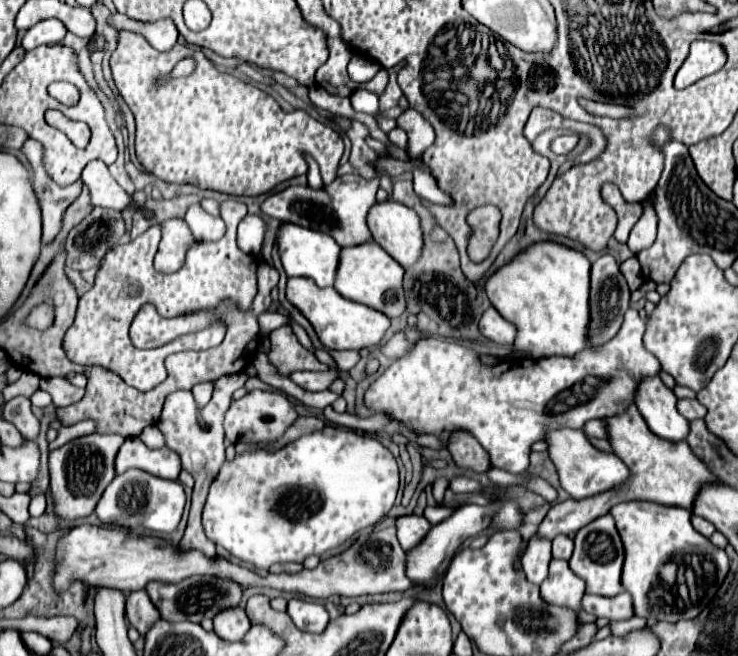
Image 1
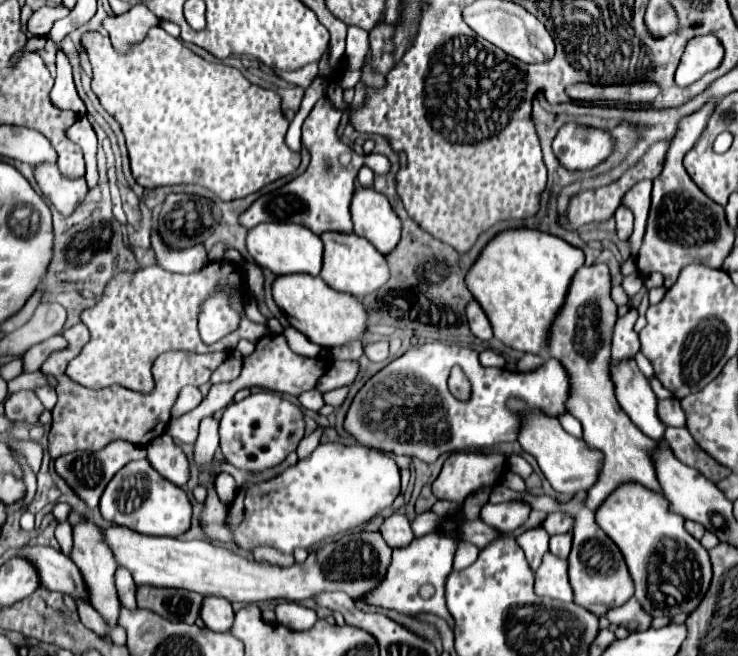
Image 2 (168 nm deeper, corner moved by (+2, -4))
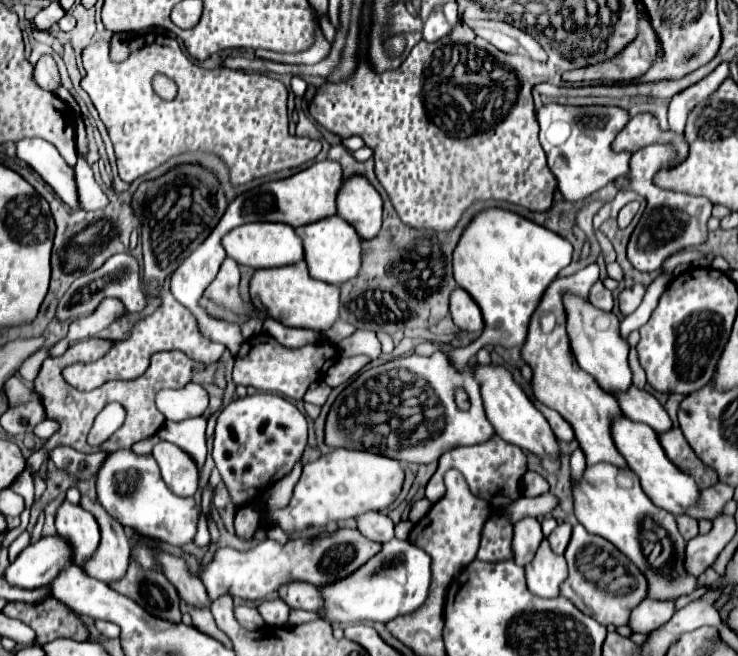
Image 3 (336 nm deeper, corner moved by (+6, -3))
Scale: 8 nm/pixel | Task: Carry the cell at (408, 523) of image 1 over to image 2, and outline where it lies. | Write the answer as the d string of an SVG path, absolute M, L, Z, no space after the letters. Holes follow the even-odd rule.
M394 513L392 517L388 517L382 523L380 531L390 547L406 547L414 539L414 531L410 527L408 517L404 517L400 513Z

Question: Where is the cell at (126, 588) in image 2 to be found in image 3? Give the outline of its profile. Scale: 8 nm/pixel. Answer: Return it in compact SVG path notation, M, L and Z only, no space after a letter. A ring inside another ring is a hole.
M88 496L80 498L80 506L84 510L88 510L98 526L100 526L100 544L96 548L96 552L92 554L92 558L88 558L84 562L84 566L80 566L90 578L102 580L106 584L120 580L128 568L128 560L130 560L130 538L126 536L124 526L120 526L120 522L116 522L102 506L98 500L90 500Z

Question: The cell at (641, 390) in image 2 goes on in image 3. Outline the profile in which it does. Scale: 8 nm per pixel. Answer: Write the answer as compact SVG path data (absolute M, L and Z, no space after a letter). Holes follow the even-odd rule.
M564 292L562 294L564 310L566 310L566 330L572 354L582 370L586 370L590 376L600 382L600 386L614 394L620 390L628 390L632 384L632 370L628 366L628 344L620 336L620 322L612 312L602 312L594 308L588 300L578 298L576 294Z

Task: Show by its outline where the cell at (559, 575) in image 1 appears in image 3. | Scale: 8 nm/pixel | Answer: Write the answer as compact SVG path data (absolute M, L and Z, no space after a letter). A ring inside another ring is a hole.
M544 538L532 562L524 566L524 572L526 572L528 588L532 594L542 596L542 598L556 598L560 594L558 586L568 576L568 566L566 566L564 556L554 554L548 540Z

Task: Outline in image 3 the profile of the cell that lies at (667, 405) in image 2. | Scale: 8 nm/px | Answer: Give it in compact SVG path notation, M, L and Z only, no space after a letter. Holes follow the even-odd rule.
M630 386L626 392L618 392L618 404L624 416L634 422L648 424L654 432L662 434L672 428L672 422L664 410L664 406L646 390Z

